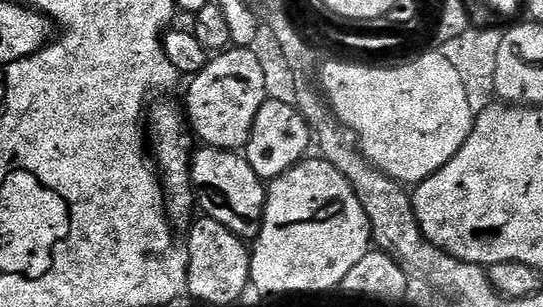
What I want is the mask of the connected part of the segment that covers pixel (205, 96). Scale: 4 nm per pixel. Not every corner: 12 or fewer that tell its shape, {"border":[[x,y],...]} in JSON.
{"border":[[251,49],[190,81],[185,115],[208,148],[246,148],[269,99]]}

